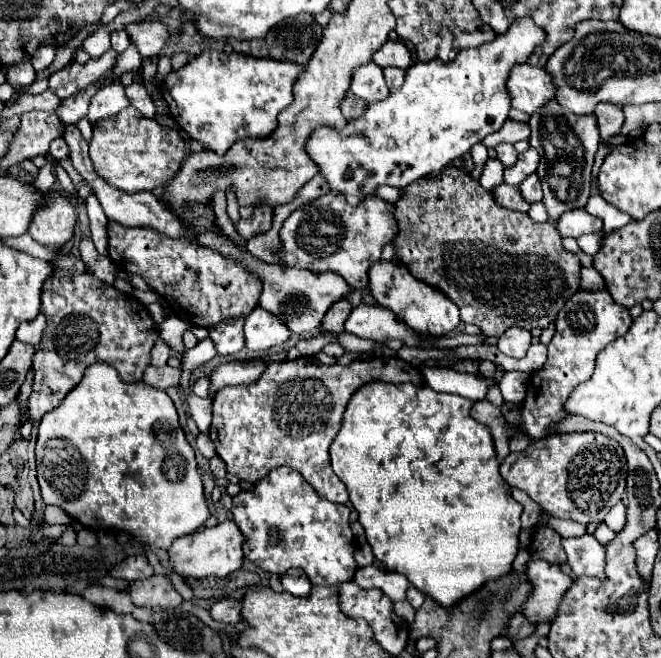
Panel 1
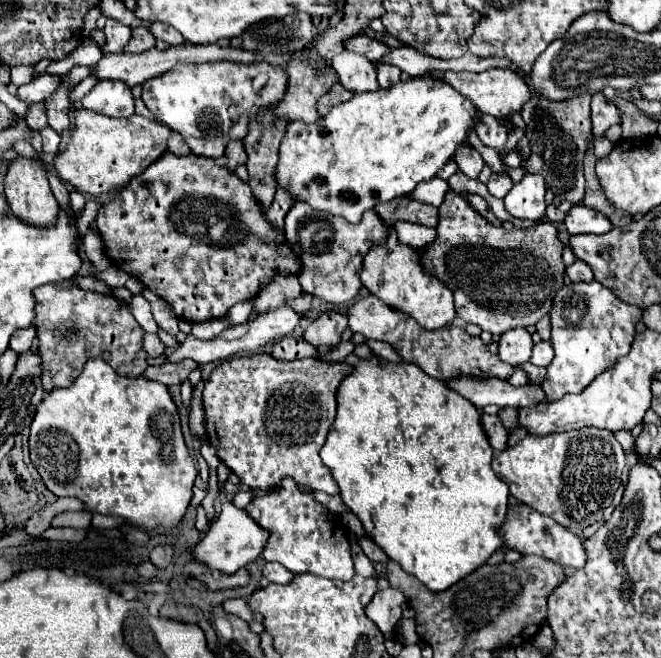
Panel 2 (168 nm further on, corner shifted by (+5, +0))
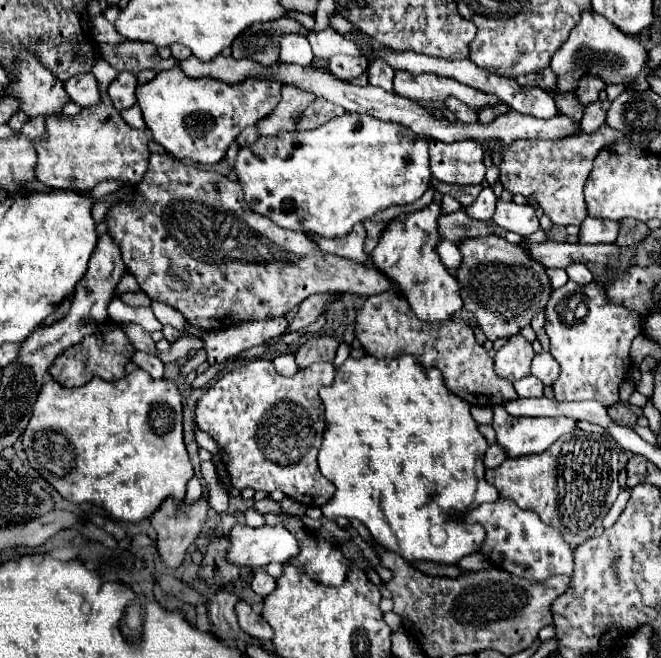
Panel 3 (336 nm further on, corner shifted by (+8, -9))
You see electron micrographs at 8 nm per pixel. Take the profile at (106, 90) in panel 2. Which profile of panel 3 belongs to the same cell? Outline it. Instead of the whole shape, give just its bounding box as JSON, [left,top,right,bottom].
[107,72,137,112]

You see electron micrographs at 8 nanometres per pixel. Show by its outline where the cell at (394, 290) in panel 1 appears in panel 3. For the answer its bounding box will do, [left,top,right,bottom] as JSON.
[371,200,463,322]

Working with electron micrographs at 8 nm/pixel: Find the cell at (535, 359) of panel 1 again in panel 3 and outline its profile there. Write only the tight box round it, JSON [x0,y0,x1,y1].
[531,352,559,384]

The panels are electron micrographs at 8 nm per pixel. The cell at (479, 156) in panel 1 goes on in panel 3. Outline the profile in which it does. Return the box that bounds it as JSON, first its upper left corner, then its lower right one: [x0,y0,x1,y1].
[429,140,485,186]

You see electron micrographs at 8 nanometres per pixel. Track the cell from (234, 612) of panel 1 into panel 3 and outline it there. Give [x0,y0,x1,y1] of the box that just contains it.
[235,602,273,640]

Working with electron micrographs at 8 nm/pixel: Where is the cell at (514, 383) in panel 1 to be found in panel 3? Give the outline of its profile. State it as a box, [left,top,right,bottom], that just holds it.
[513,376,543,398]

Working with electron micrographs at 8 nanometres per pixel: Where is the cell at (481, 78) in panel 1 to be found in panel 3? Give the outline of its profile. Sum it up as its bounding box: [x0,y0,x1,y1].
[235,112,431,236]

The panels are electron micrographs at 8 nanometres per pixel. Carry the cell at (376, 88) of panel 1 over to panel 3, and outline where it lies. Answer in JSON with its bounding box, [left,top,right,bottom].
[329,54,369,82]

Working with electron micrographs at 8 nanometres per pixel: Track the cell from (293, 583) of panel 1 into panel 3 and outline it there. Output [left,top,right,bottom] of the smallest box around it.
[251,570,275,598]

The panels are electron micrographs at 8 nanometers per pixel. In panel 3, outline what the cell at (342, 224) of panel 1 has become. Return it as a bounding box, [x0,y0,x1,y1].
[307,224,369,264]

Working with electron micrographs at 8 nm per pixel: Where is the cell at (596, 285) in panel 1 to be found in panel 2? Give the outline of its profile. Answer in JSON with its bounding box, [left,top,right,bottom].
[566,259,594,283]

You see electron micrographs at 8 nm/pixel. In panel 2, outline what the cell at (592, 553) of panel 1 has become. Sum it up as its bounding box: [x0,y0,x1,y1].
[498,501,586,569]

